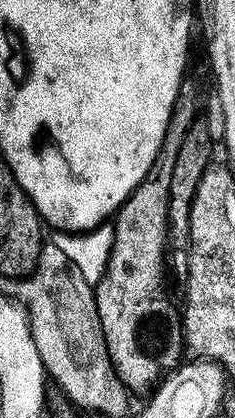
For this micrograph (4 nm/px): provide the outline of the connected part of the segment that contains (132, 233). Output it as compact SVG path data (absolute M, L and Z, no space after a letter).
M188 82L180 84L160 151L154 157L146 177L142 177L142 181L114 216L111 224L113 247L110 249L104 276L94 287L98 317L106 337L106 349L112 358L117 377L132 393L151 392L181 362L186 351L181 312L170 300L164 299L160 292L160 278L164 275L164 267L166 271L166 256L170 251L168 206L174 160L178 158L178 148L186 138L186 129L190 129L206 103L205 92L200 92L194 84Z

